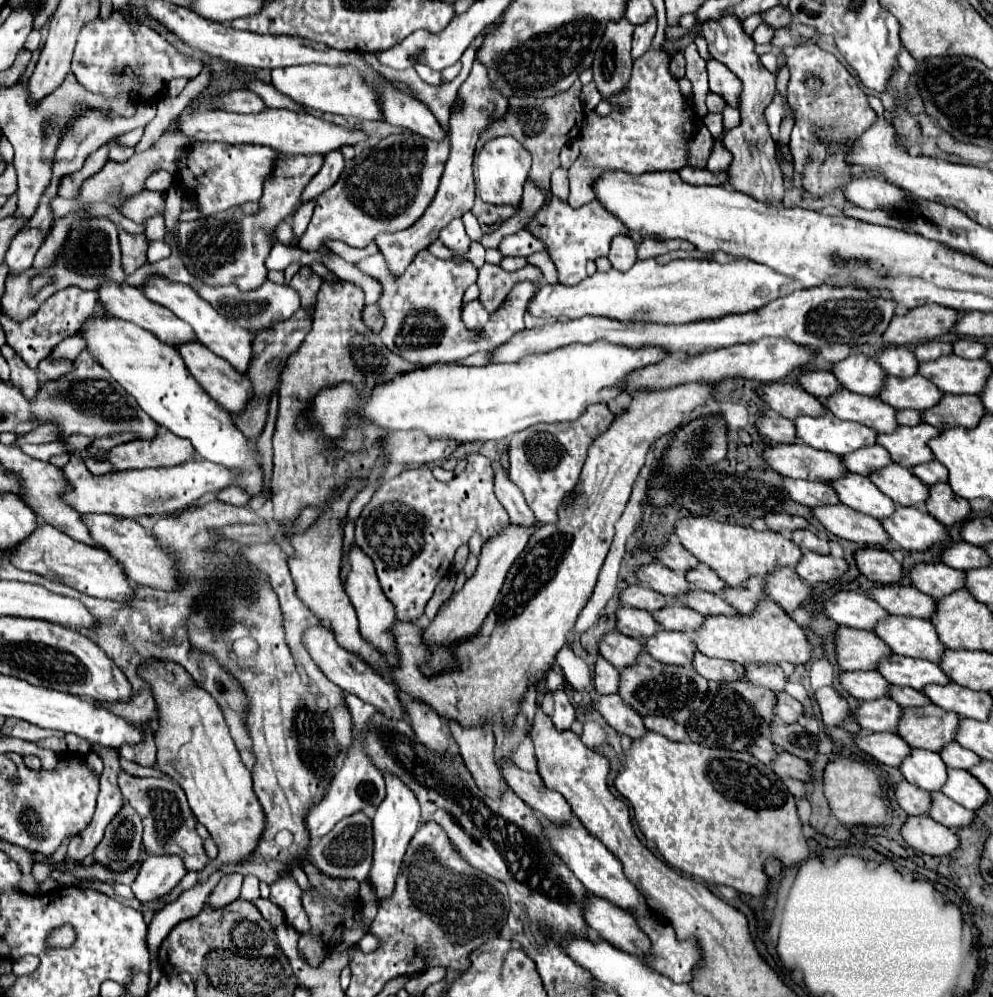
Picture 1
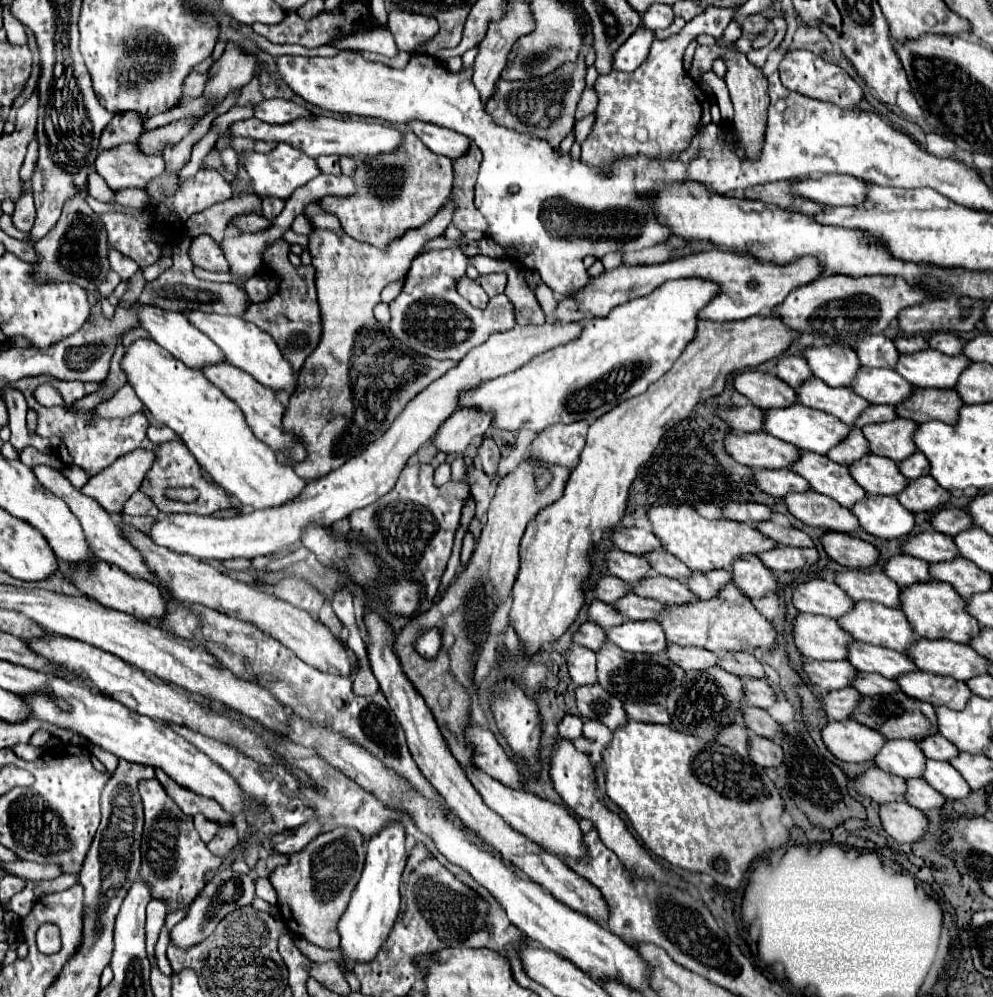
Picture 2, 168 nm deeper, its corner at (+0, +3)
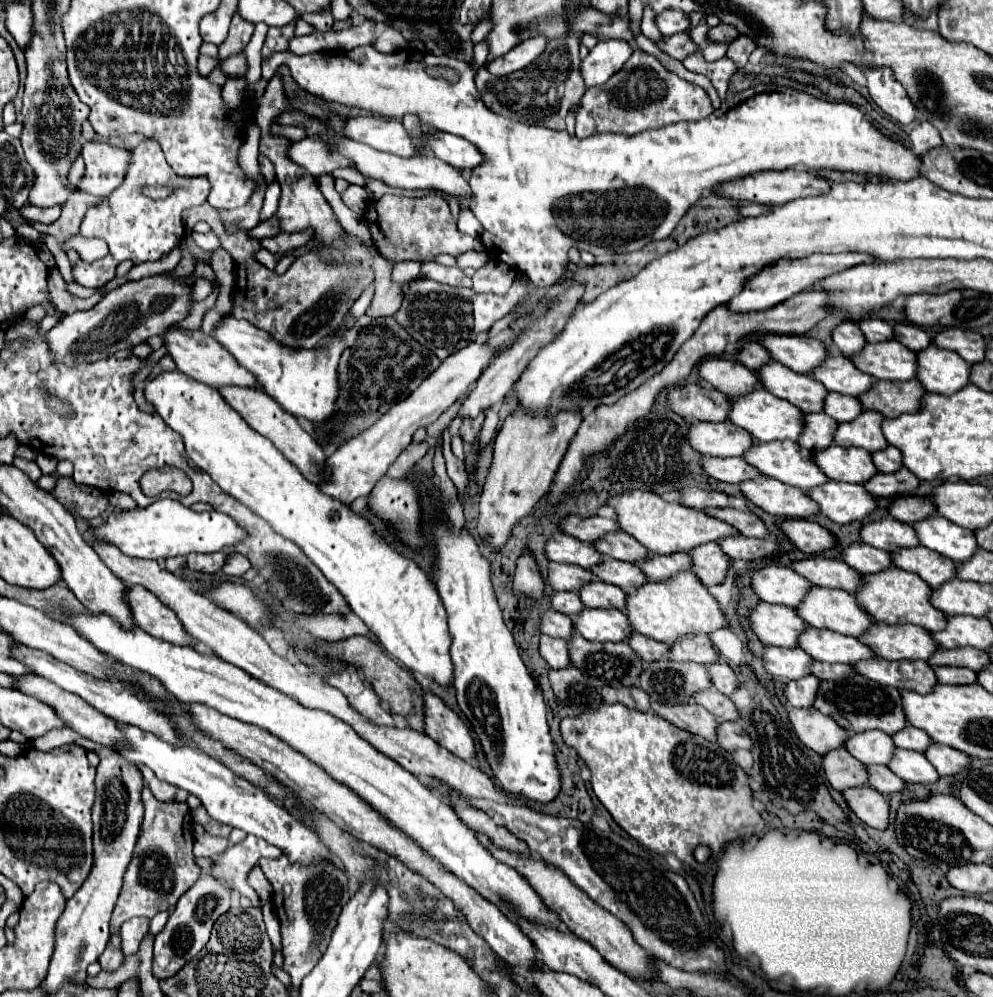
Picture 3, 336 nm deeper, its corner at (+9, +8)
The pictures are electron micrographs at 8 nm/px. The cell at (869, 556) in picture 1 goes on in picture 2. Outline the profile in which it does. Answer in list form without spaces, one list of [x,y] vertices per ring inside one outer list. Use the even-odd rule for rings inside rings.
[[[825,533],[821,537],[821,545],[827,557],[849,569],[871,567],[879,557],[879,551],[871,543],[847,533]]]

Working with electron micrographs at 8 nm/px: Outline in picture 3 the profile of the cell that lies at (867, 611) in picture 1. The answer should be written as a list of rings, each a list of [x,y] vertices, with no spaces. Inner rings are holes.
[[[764,566],[762,570],[754,572],[752,588],[764,602],[798,608],[810,592],[812,582],[792,568]]]

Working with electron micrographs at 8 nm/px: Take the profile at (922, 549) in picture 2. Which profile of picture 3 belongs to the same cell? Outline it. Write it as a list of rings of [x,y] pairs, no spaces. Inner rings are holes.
[[[884,518],[880,522],[864,524],[860,530],[860,536],[862,536],[862,542],[874,548],[882,548],[886,552],[920,546],[914,526],[894,520],[894,518]]]

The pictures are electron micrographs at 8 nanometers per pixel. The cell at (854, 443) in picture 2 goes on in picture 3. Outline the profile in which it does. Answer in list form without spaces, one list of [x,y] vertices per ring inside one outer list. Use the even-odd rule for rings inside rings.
[[[810,414],[806,416],[808,426],[804,426],[804,434],[800,436],[800,446],[804,446],[810,452],[826,450],[834,442],[836,434],[836,420],[828,418],[828,414]]]

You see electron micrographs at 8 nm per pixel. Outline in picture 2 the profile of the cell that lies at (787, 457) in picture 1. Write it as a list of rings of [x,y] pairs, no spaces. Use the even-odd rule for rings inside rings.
[[[761,431],[729,433],[723,443],[737,463],[753,469],[789,469],[799,453],[797,447]]]

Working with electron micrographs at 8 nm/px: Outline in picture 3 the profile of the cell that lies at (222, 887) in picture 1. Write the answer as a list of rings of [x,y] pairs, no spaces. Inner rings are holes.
[[[204,874],[198,878],[198,882],[192,886],[192,890],[188,890],[176,904],[164,930],[160,934],[156,934],[156,938],[154,938],[154,974],[156,974],[156,978],[162,980],[162,978],[174,976],[180,970],[180,966],[184,966],[184,962],[190,962],[200,952],[200,948],[204,948],[204,944],[210,938],[212,924],[216,922],[216,918],[220,914],[224,914],[230,908],[230,902],[232,902],[232,890],[222,880],[214,878],[212,874]]]

